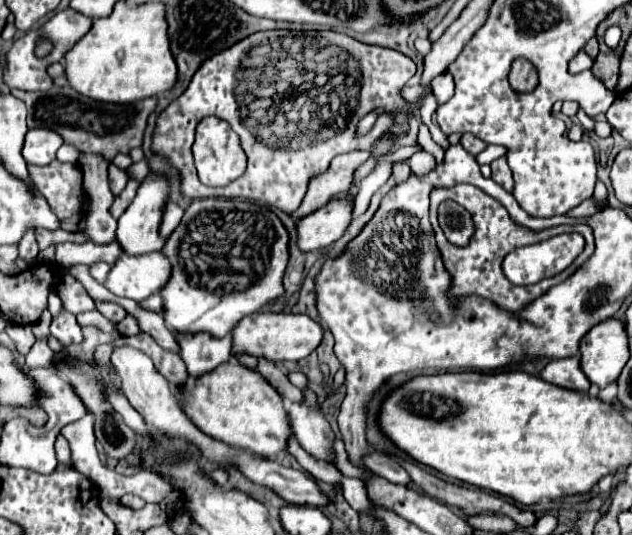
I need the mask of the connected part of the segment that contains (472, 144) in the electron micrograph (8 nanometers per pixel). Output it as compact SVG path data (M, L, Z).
M470 133L462 135L462 139L460 139L460 145L462 145L462 147L468 151L468 153L472 153L472 155L476 155L478 151L482 151L482 149L484 149L484 143L482 143L478 137L470 135Z

